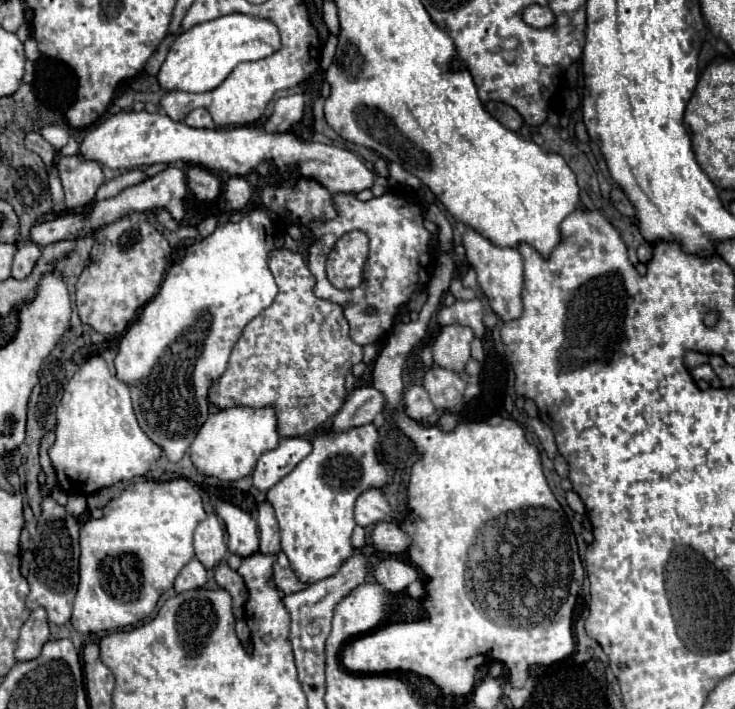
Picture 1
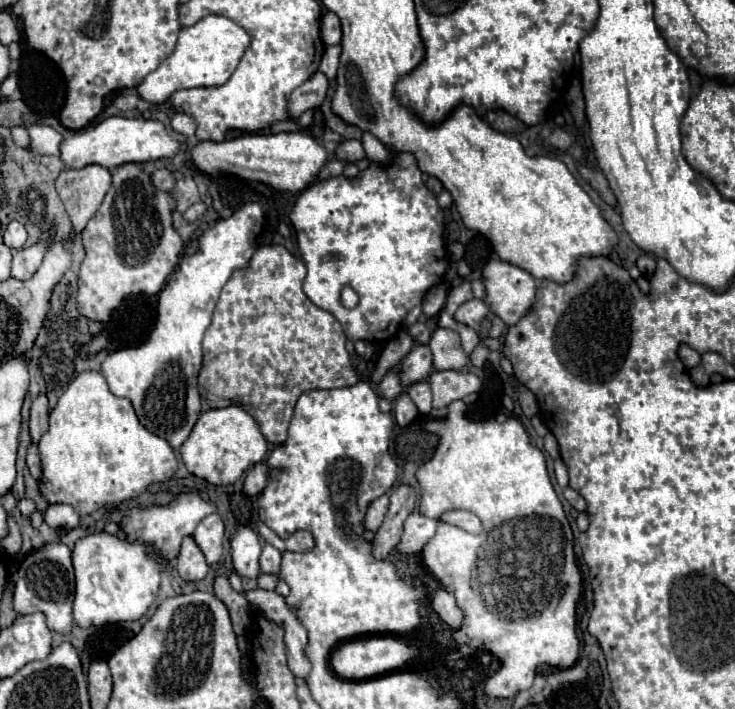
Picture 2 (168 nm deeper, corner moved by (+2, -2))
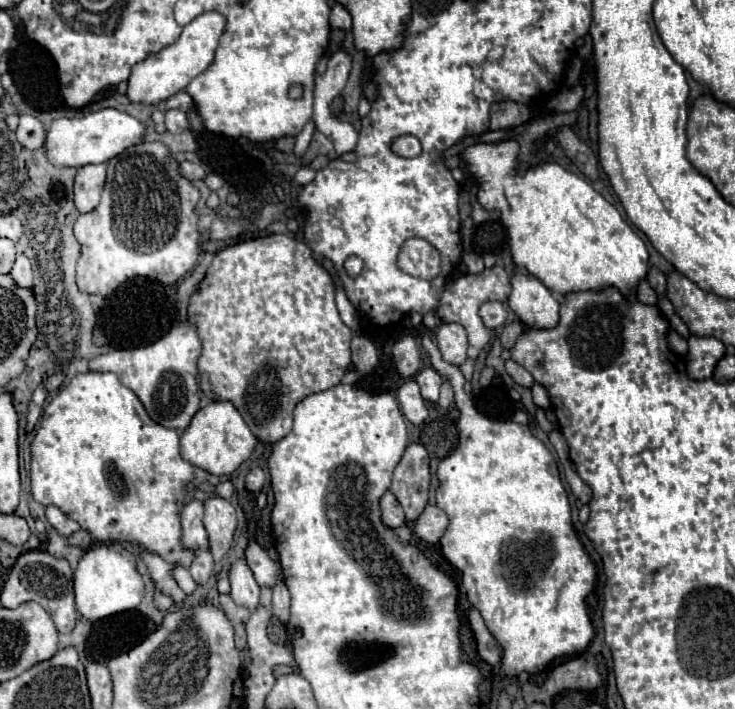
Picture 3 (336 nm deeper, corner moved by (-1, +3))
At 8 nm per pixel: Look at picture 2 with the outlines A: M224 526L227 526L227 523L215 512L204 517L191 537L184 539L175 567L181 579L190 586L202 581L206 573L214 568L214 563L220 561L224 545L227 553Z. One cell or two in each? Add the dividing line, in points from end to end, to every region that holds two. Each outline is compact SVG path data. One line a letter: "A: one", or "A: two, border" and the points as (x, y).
A: two, border (192, 536), (205, 561), (211, 567)

